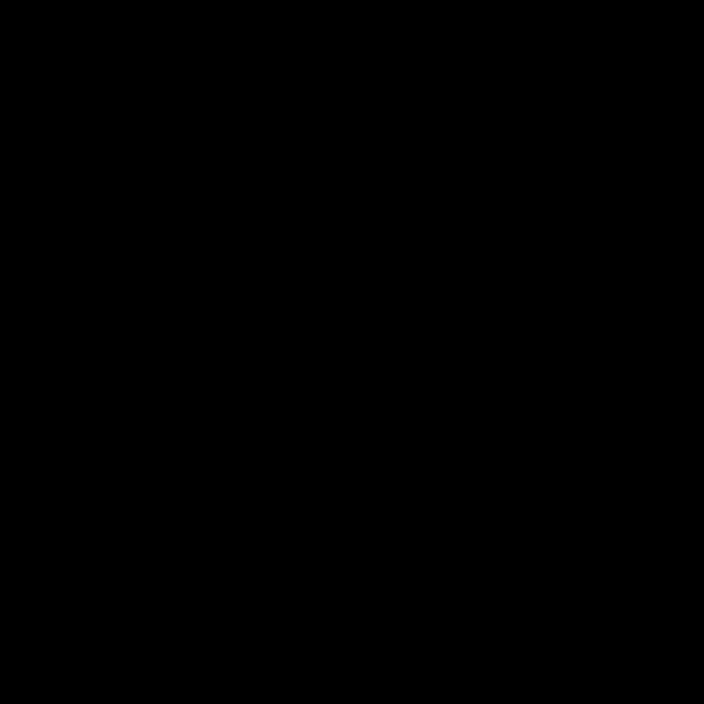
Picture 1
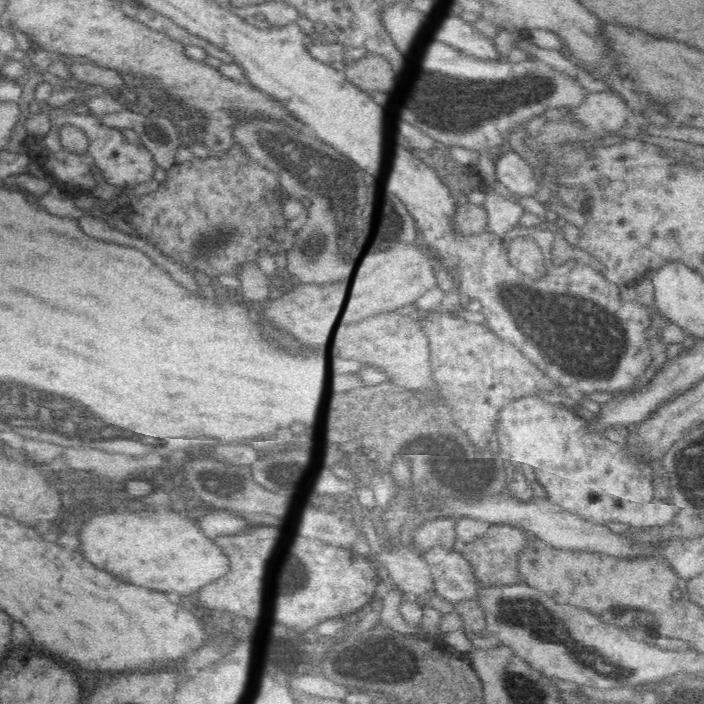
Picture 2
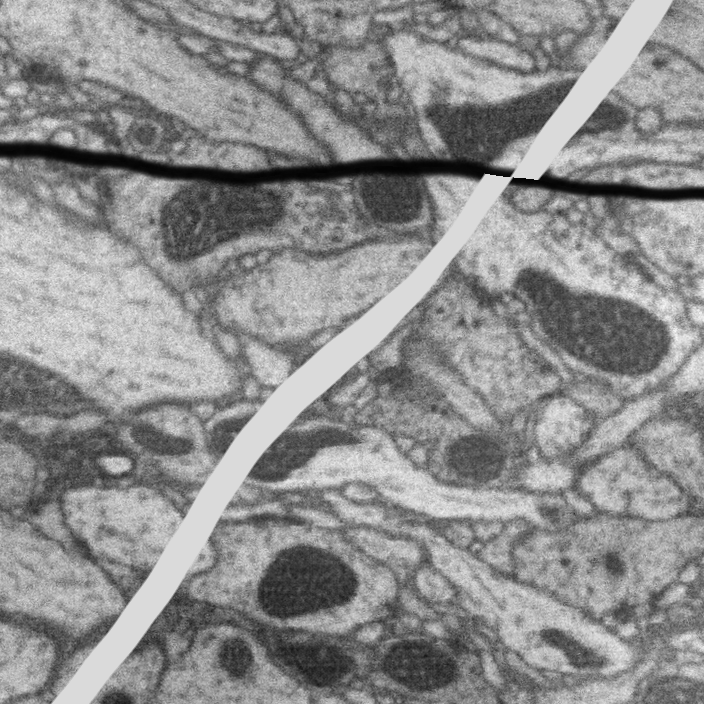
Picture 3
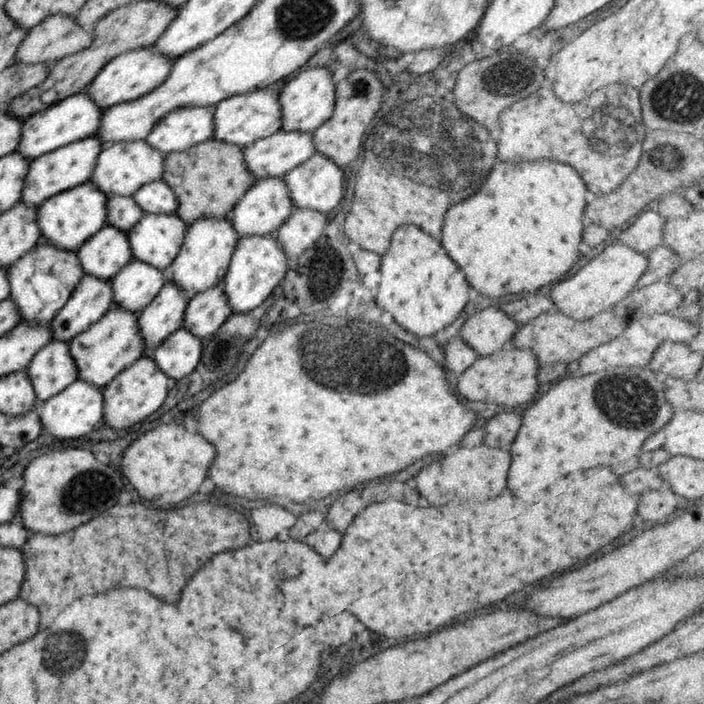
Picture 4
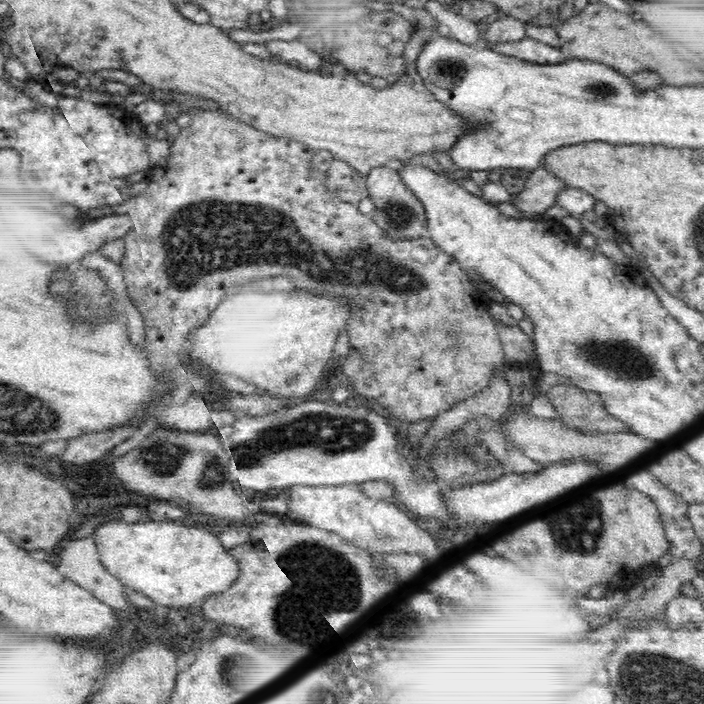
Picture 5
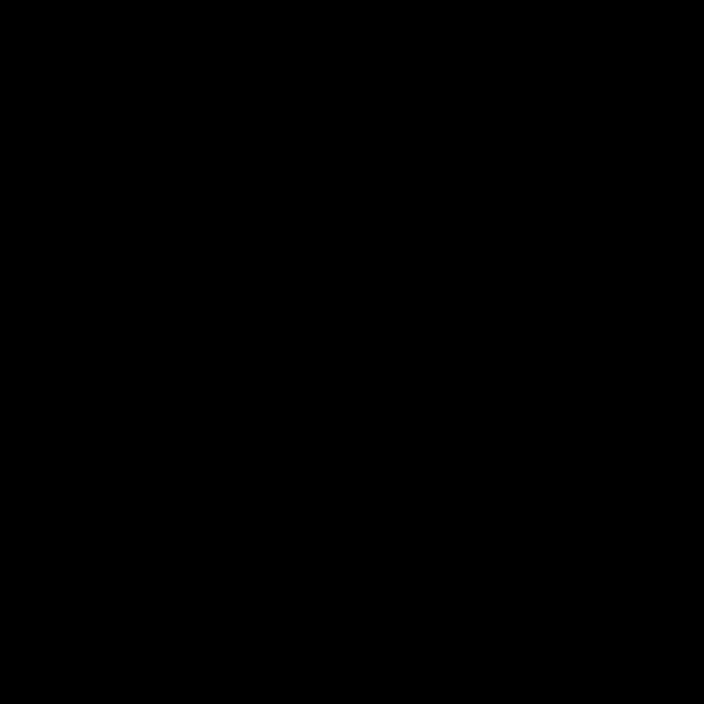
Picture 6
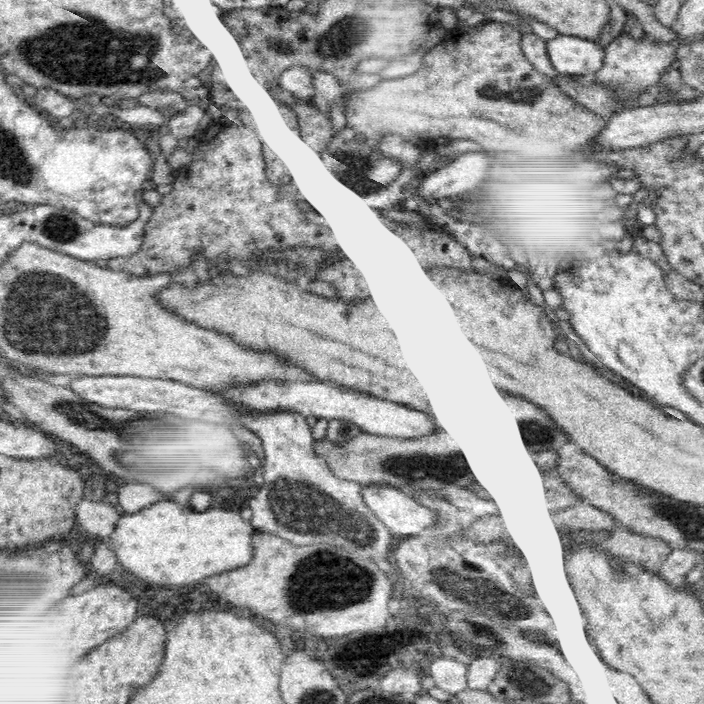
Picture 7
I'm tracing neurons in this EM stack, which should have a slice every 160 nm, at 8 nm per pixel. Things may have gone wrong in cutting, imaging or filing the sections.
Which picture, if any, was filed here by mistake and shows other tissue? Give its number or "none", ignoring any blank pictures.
4

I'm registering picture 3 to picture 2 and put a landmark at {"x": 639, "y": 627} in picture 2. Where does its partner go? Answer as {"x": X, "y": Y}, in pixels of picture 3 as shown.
{"x": 636, "y": 628}

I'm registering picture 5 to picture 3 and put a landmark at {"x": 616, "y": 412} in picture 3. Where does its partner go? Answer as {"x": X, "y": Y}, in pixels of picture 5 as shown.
{"x": 614, "y": 431}

